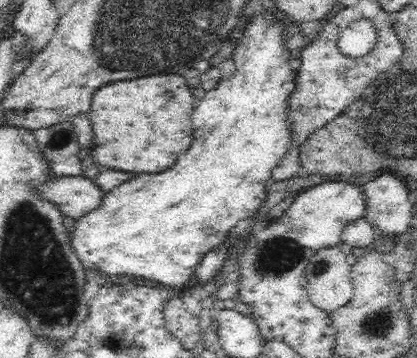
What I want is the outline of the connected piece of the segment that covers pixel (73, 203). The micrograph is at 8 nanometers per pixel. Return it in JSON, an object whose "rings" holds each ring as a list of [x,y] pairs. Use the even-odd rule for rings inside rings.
{"rings":[[[86,177],[57,178],[43,189],[43,195],[58,204],[67,218],[79,222],[91,214],[91,210],[101,208],[103,190]]]}

